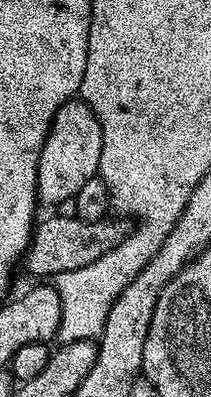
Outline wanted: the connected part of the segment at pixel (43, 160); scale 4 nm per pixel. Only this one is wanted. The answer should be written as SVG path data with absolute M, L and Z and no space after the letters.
M73 98L54 114L46 142L40 151L36 194L41 205L75 201L86 182L97 179L102 158L102 126L84 100Z

